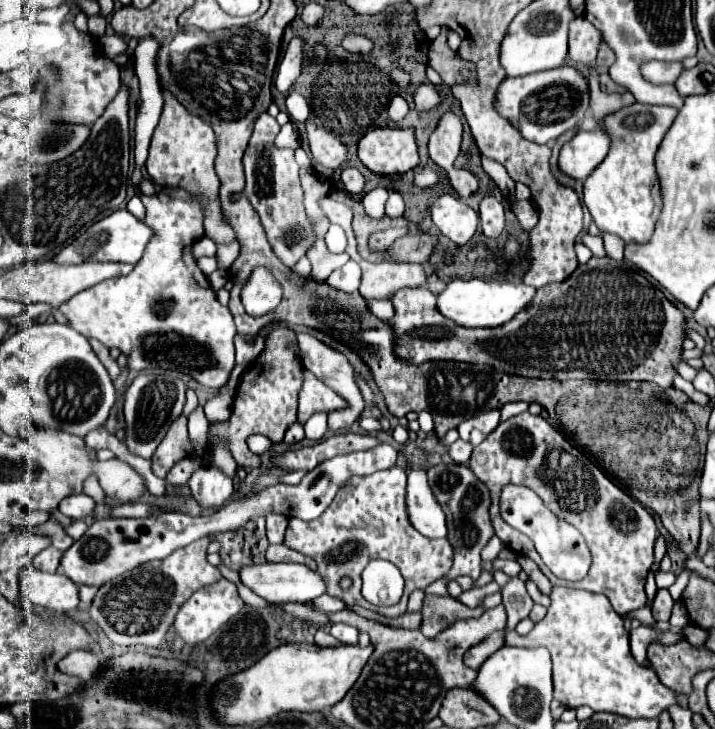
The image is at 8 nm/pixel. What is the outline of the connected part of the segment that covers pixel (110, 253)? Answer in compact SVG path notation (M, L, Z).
M116 210L114 214L92 224L72 244L62 248L60 254L56 254L54 262L60 262L60 264L82 264L82 262L128 262L128 264L136 264L142 258L148 240L150 240L150 230L148 230L148 226L144 226L144 222L136 220L128 210Z

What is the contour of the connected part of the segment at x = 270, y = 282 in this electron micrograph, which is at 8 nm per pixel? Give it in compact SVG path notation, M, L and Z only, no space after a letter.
M254 268L242 288L242 304L250 316L268 314L282 300L282 286L268 268Z

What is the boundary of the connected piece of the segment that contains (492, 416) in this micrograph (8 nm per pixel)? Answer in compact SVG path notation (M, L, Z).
M490 410L464 420L458 426L458 432L462 440L470 442L472 446L478 446L498 424L500 424L500 410Z

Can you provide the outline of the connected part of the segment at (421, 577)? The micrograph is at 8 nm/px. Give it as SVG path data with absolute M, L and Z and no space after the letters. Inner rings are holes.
M400 466L390 470L380 470L378 474L370 474L366 478L352 478L338 490L334 502L326 508L326 512L310 522L300 522L298 518L290 518L286 528L284 544L304 556L316 560L318 574L326 580L326 594L340 598L346 606L362 606L368 610L376 610L388 618L402 616L406 612L408 596L420 588L424 590L434 580L448 574L452 568L452 546L446 538L430 540L418 534L408 518L404 506L406 492L406 472ZM374 558L384 558L398 566L406 580L404 596L396 606L380 608L370 606L360 594L360 574L366 564ZM342 576L350 576L354 580L350 590L338 590L338 580Z

